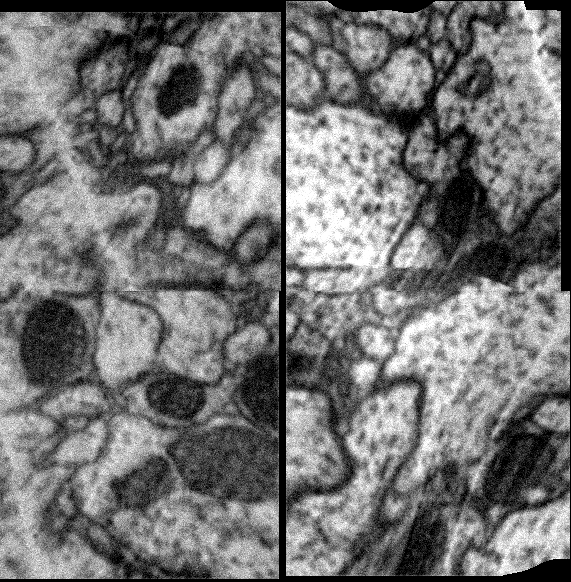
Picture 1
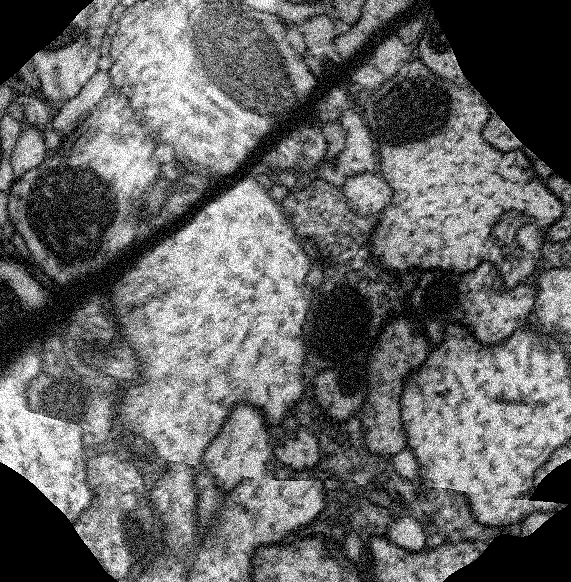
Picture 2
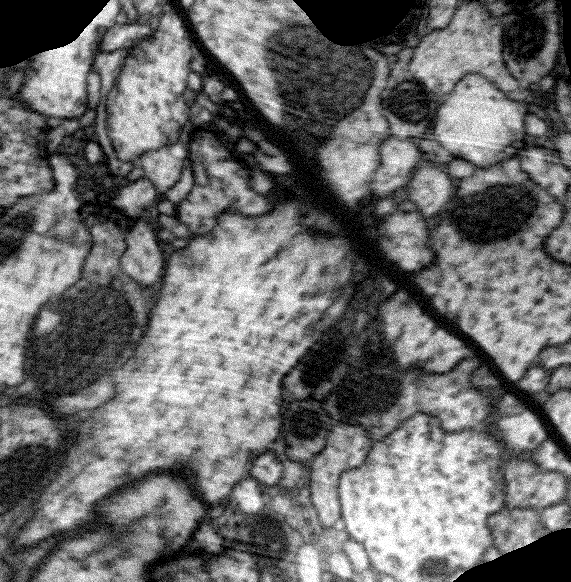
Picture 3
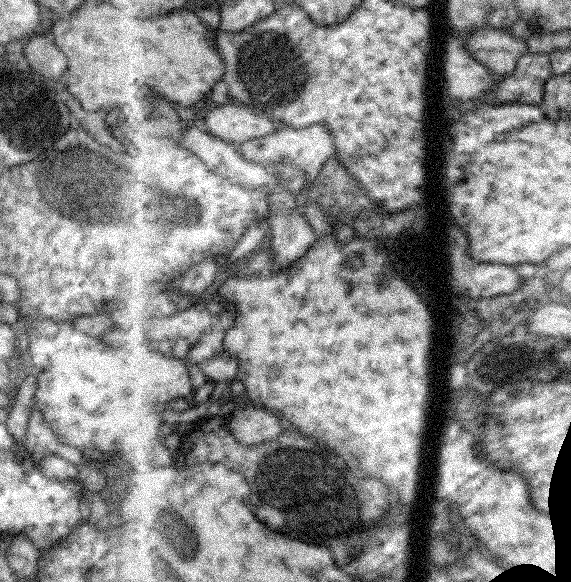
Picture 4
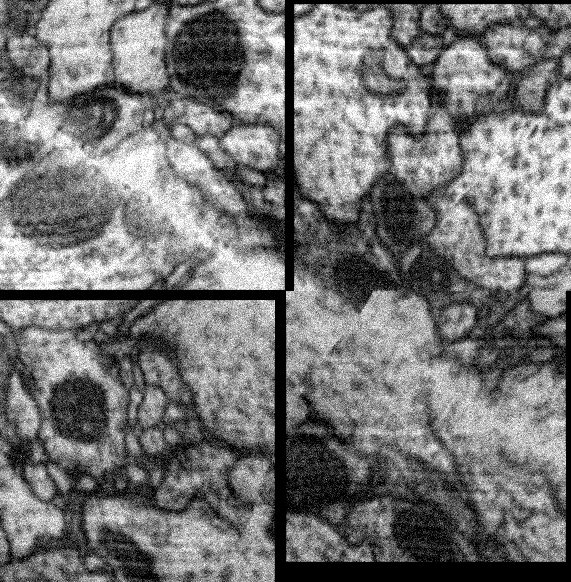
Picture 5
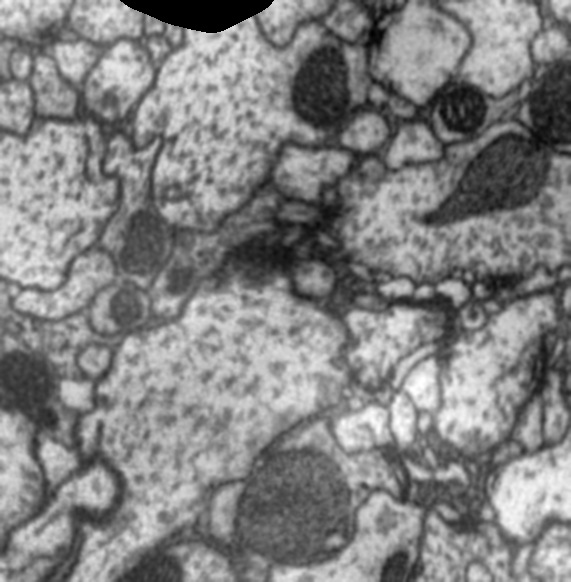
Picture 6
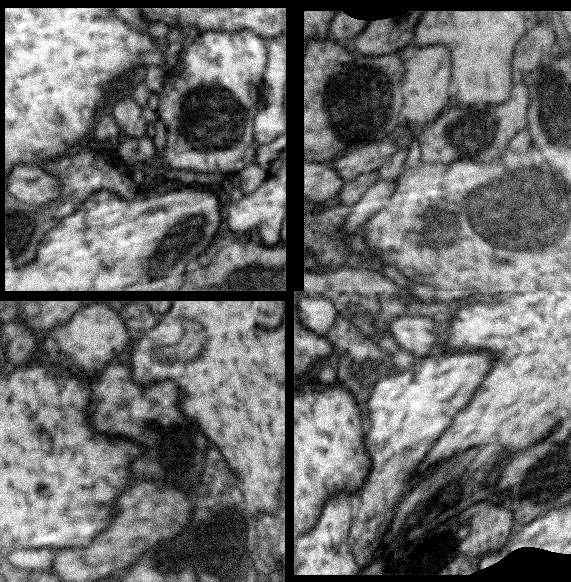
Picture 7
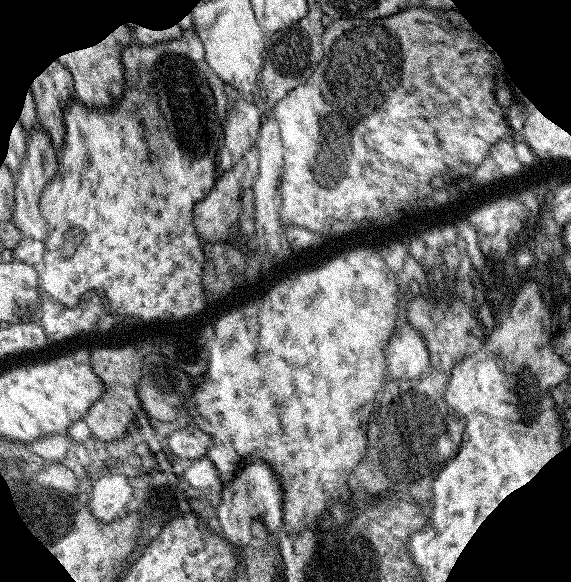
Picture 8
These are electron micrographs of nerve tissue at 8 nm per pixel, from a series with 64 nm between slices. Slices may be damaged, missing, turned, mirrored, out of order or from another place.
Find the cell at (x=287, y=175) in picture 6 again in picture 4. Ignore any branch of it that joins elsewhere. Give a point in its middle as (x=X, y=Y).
(x=307, y=147)

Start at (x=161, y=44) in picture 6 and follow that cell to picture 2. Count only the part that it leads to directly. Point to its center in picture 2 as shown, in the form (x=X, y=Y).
(x=564, y=255)

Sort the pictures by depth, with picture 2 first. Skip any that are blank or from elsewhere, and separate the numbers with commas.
2, 7, 5, 1, 8, 4, 3, 6

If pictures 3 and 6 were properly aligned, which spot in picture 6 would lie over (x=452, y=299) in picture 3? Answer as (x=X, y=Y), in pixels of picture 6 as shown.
(x=241, y=127)

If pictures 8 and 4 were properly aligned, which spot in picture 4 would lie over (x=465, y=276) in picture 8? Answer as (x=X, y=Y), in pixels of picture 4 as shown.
(x=169, y=420)

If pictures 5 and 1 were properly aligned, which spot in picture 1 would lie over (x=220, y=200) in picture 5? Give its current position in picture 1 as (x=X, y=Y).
(x=56, y=482)

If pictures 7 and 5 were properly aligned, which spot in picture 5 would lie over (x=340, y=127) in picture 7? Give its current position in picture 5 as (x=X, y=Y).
(x=224, y=80)

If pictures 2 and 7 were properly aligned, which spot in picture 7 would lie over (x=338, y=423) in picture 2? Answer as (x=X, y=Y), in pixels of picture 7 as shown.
(x=418, y=292)

